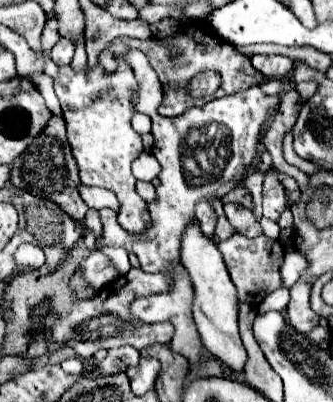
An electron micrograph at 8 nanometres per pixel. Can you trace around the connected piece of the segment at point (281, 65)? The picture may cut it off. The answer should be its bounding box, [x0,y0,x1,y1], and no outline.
[251,55,293,79]

